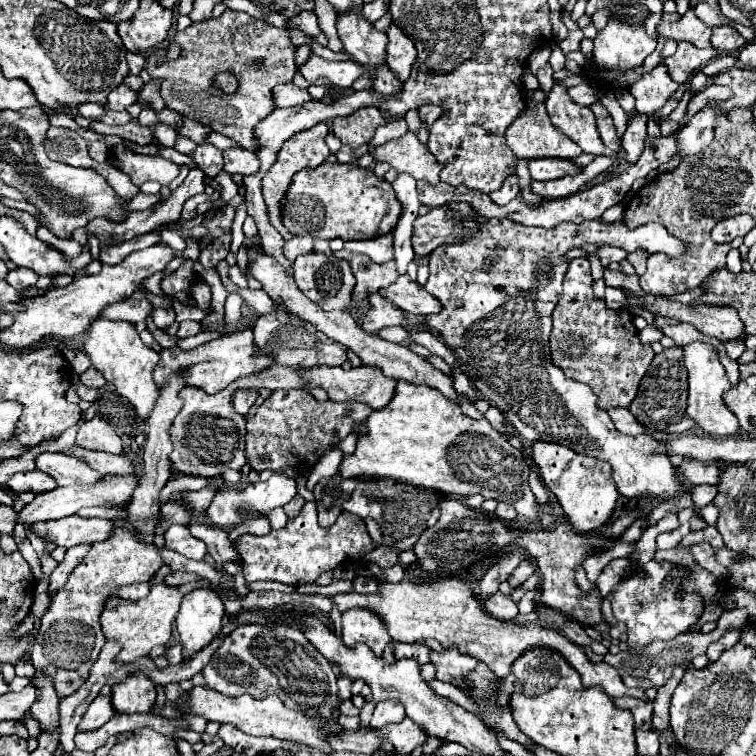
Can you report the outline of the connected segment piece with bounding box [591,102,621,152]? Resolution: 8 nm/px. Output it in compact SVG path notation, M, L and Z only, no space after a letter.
M595 102L595 104L591 106L591 110L593 110L593 114L597 116L597 130L599 130L599 134L601 134L603 144L605 144L607 148L619 152L619 150L621 150L621 144L617 142L617 134L615 134L613 118L609 116L609 112L605 110L605 106L603 106L601 102Z

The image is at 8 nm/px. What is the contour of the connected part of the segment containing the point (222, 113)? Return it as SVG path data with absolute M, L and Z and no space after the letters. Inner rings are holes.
M225 10L219 18L209 18L205 22L191 24L185 32L177 32L173 42L183 46L179 60L157 64L165 54L161 48L147 56L145 64L151 78L163 78L161 96L167 108L233 138L239 146L251 152L257 150L259 142L255 138L255 126L277 108L273 106L273 86L291 82L297 72L293 62L295 48L289 40L289 30L255 20L245 12ZM257 60L261 60L259 70L255 68ZM217 72L233 72L239 78L239 92L227 96L215 88L213 78Z

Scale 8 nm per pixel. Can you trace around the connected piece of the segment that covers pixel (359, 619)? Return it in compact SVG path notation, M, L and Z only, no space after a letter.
M353 608L341 618L341 638L345 646L355 646L357 642L367 644L373 654L383 654L383 648L391 642L385 624L371 610Z

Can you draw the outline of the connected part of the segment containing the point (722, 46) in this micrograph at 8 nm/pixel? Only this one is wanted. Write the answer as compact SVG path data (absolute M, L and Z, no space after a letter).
M719 26L713 28L711 34L711 46L719 52L735 52L739 48L743 48L747 44L747 40L731 26Z

